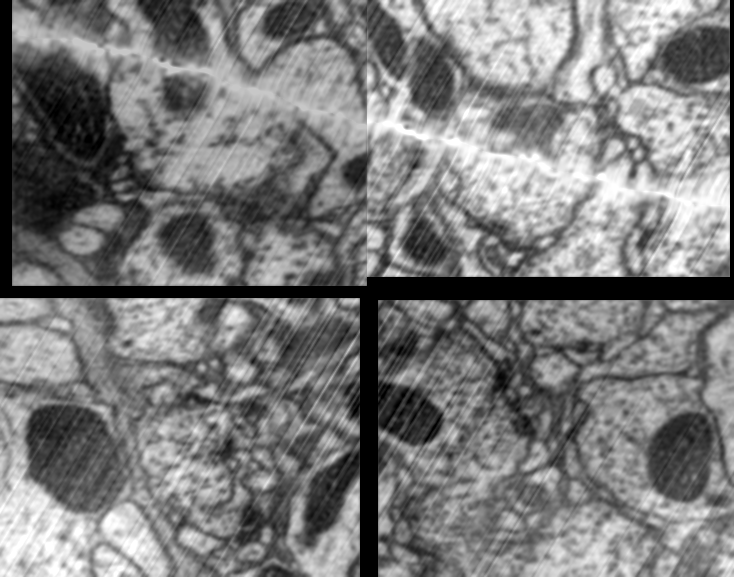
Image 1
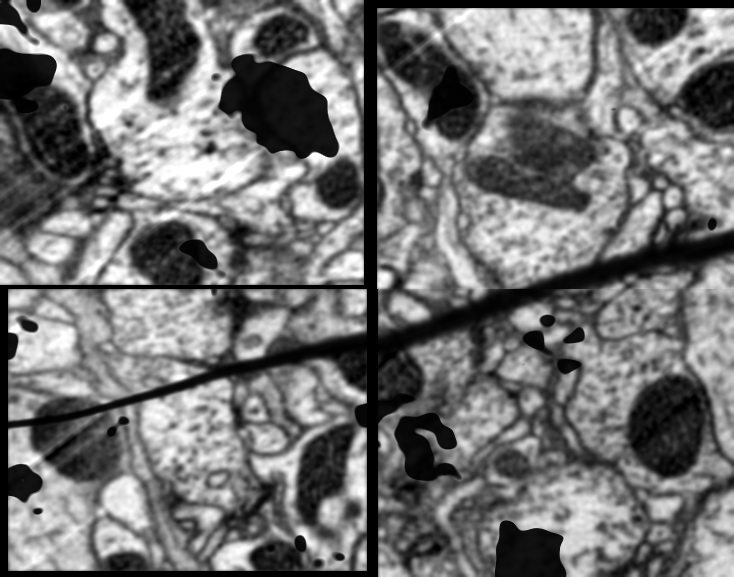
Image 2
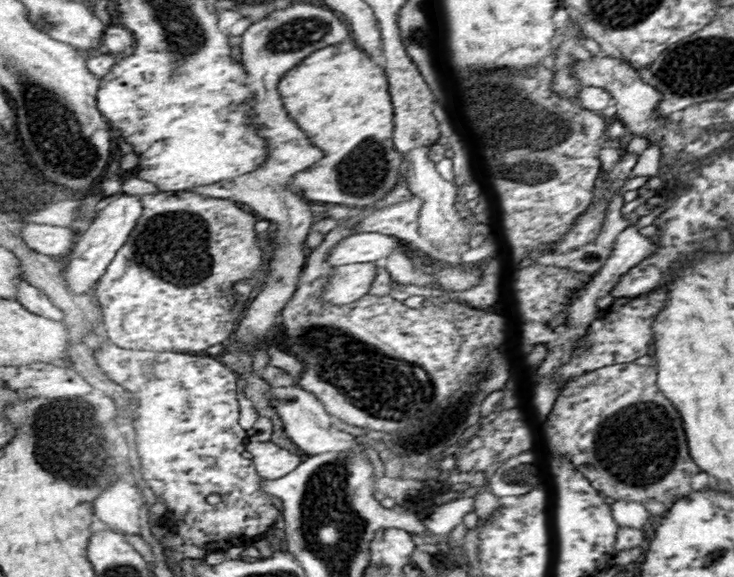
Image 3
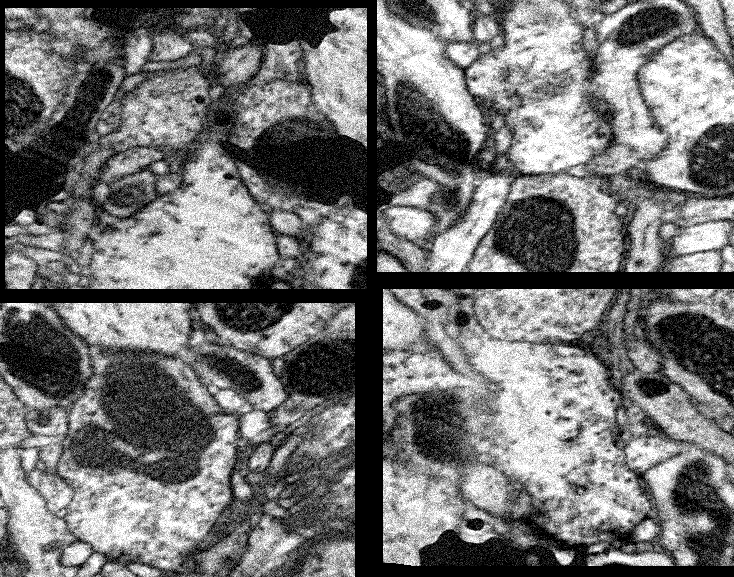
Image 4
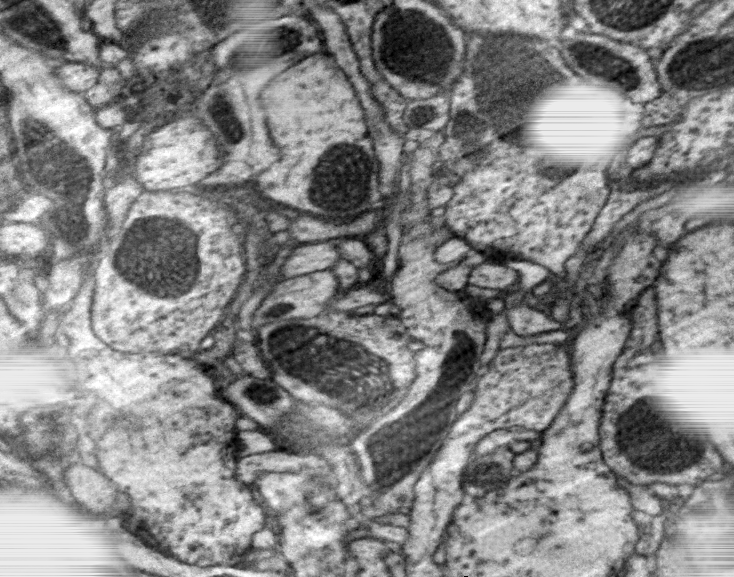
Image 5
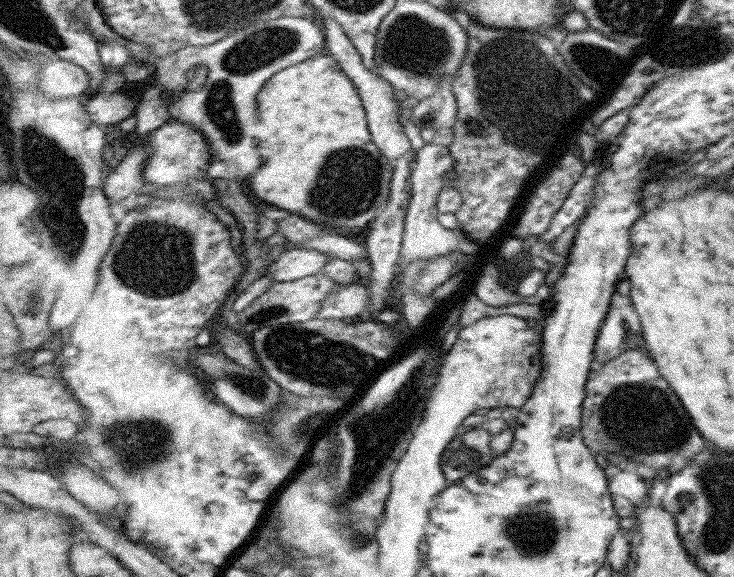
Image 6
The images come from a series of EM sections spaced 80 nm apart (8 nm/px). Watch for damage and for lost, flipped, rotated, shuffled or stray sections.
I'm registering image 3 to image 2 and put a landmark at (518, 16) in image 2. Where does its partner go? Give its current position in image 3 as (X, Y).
(473, 5)

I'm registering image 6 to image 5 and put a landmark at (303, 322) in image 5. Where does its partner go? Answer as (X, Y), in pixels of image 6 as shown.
(304, 322)

